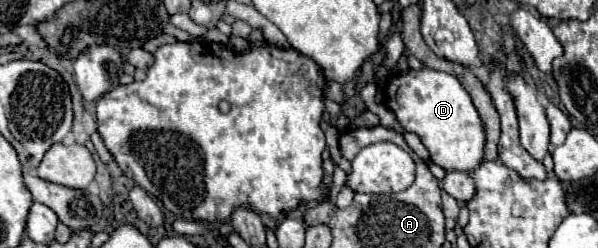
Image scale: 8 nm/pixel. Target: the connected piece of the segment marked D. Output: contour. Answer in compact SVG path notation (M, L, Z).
M422 67L420 71L408 71L390 81L386 91L386 105L396 113L400 125L416 133L436 165L446 171L470 173L484 161L484 123L472 105L466 89L460 81L444 71Z

